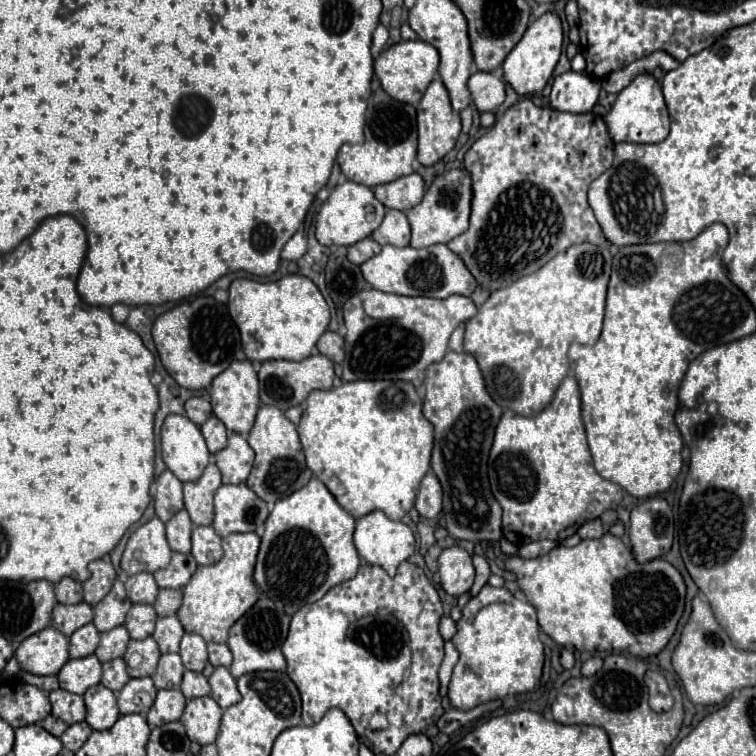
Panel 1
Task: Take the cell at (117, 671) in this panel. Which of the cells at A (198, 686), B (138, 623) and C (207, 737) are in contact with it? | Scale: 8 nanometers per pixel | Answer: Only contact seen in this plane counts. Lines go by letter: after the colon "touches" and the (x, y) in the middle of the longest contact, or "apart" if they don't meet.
A: apart
B: apart
C: apart

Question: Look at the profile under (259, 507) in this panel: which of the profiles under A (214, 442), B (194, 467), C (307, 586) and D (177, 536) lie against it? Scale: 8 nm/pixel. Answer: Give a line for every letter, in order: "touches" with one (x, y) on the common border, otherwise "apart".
A: apart
B: apart
C: touches (265, 521)
D: apart

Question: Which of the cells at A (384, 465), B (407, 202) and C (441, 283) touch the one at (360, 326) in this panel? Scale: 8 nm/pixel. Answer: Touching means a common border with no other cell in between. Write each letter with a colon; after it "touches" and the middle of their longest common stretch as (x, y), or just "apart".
A: touches (388, 379)
B: apart
C: touches (418, 295)

